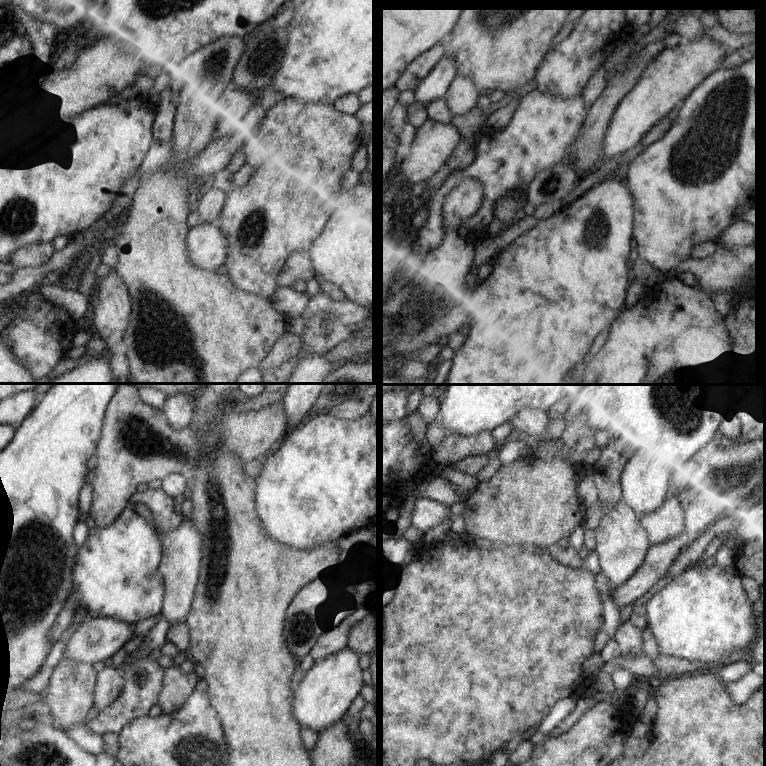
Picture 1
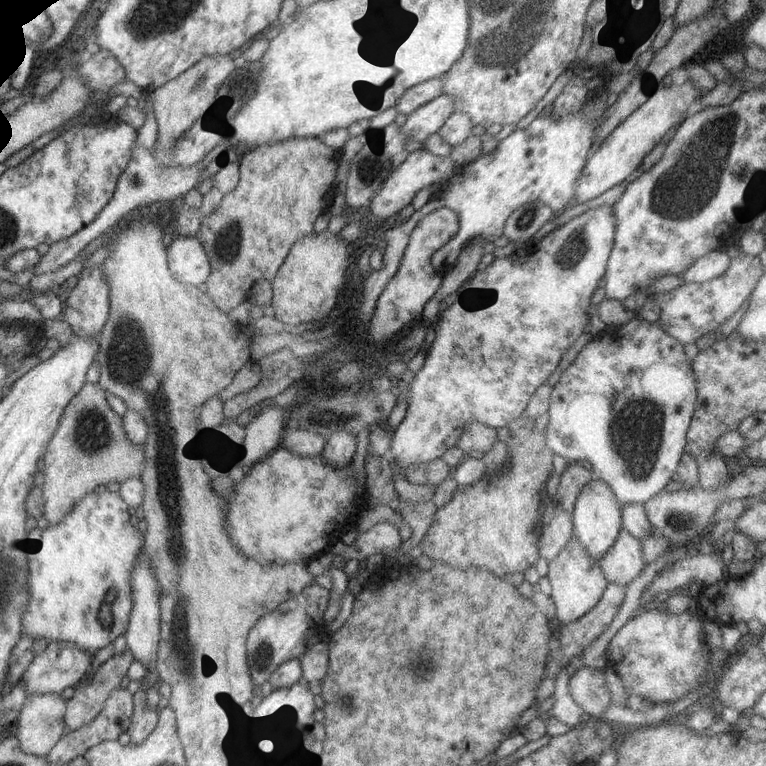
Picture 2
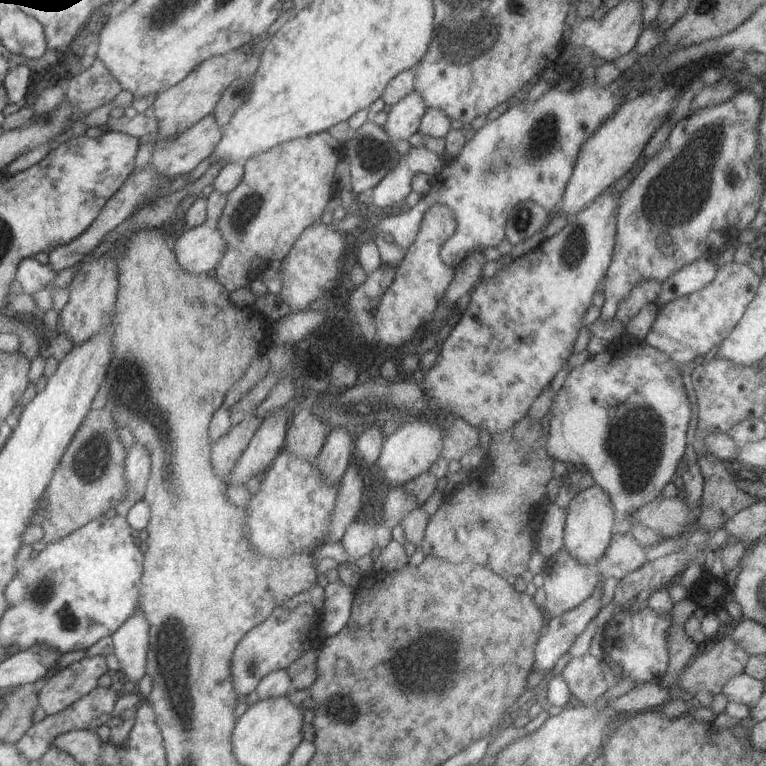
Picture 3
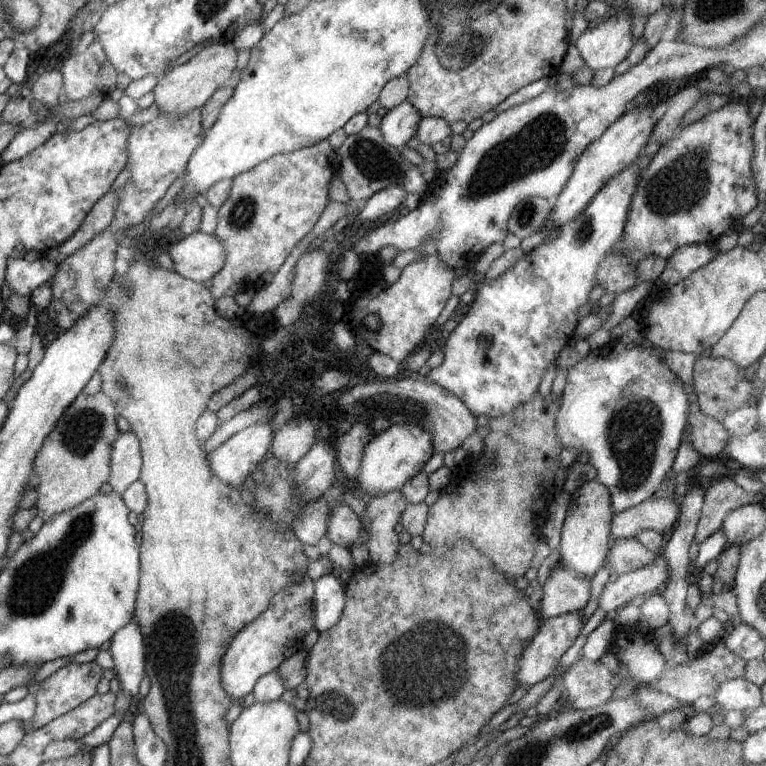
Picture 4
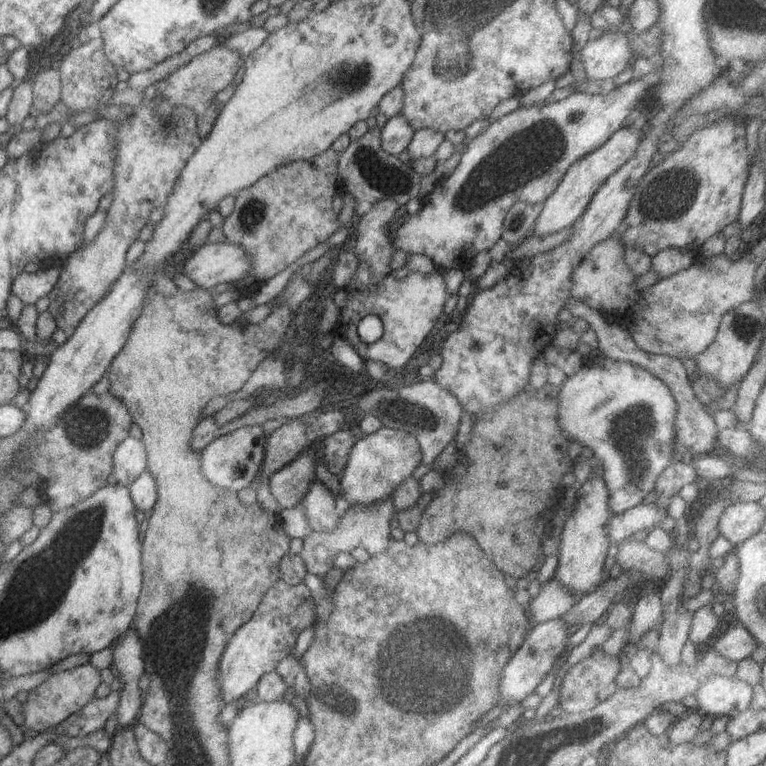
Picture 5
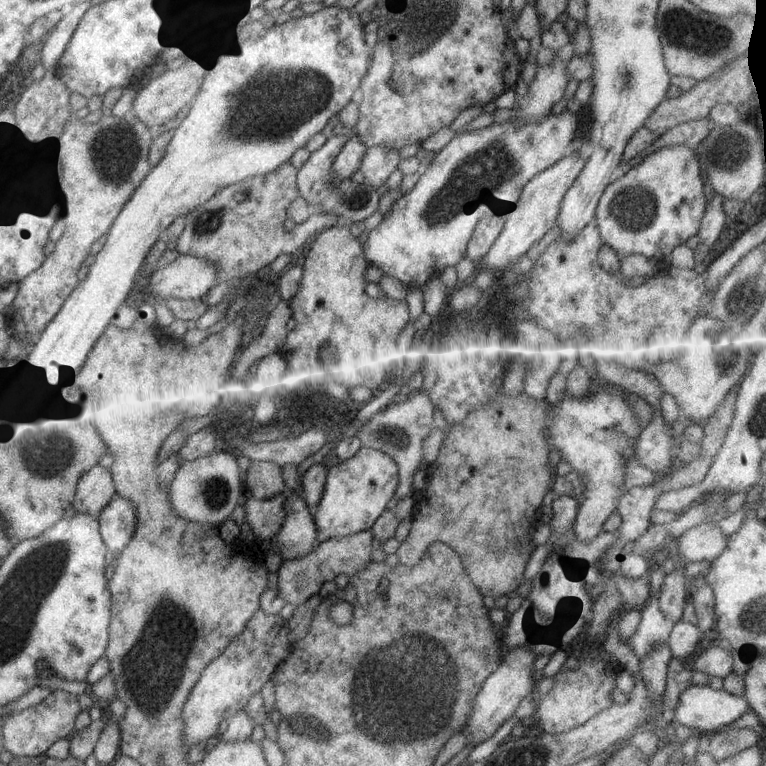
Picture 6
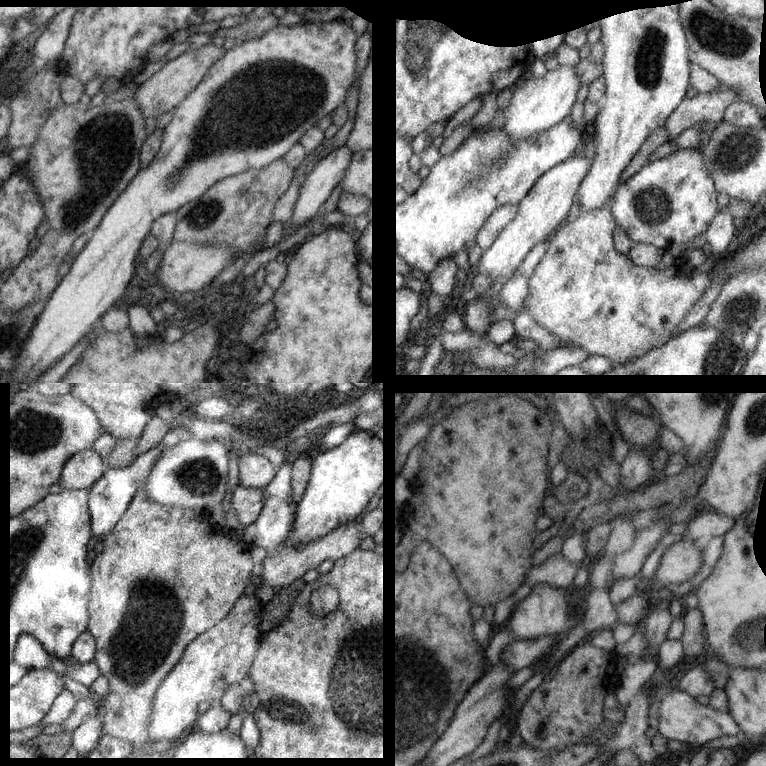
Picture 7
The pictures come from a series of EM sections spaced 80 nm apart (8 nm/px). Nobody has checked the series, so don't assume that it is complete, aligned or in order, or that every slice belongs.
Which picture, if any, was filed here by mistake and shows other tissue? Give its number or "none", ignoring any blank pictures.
none

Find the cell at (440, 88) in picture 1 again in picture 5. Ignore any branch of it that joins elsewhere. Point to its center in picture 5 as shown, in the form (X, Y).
(397, 133)

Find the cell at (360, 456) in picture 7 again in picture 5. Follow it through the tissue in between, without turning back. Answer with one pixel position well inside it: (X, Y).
(380, 463)

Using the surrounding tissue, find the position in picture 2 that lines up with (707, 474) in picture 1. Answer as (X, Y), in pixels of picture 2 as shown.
(668, 513)

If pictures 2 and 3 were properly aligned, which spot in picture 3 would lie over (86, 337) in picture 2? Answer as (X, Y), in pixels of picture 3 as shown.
(89, 356)

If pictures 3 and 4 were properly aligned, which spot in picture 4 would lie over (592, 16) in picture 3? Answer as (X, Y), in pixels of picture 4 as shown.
(592, 20)

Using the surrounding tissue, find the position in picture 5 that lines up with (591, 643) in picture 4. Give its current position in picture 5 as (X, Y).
(588, 644)

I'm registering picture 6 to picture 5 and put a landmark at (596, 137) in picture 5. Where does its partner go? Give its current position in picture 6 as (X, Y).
(553, 151)

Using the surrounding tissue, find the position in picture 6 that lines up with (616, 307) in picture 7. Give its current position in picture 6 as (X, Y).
(604, 313)

